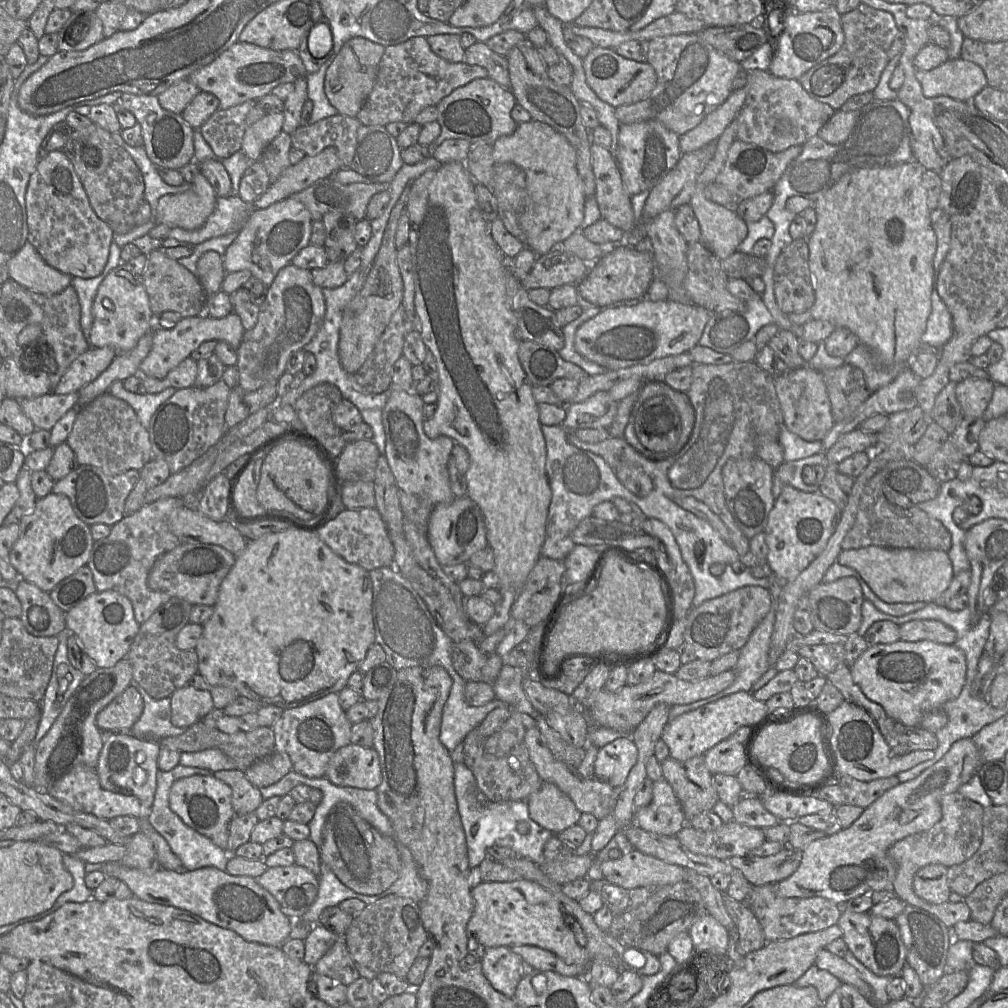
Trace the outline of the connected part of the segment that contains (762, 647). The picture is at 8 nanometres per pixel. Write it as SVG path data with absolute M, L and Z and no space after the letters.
M770 609L768 614L753 630L747 643L739 650L738 662L733 669L736 674L733 684L709 698L690 704L671 706L668 721L725 696L740 691L751 692L754 683L771 668L769 650L775 623L775 611Z

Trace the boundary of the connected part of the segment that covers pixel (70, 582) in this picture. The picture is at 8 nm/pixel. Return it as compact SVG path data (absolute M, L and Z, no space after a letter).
M82 566L74 574L58 583L49 596L64 613L75 607L91 594L97 592L89 567Z

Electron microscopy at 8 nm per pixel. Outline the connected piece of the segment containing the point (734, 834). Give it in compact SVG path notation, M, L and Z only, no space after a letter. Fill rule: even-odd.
M735 821L723 823L714 831L697 830L686 824L676 838L689 851L727 861L733 856L746 856L766 840L765 831Z

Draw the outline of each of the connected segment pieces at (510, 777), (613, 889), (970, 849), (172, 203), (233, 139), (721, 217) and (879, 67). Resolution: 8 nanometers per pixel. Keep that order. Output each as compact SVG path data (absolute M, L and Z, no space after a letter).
M475 727L464 739L463 762L473 772L477 789L491 803L526 801L543 783L530 760L527 747L521 743L516 745L508 754L500 758L492 758L484 752L486 738L488 737L481 735Z
M606 879L590 880L590 890L597 892L612 915L609 933L629 948L649 951L657 957L666 952L669 943L691 926L707 909L697 889L685 881L668 885L649 885L625 889Z
M959 792L944 795L941 798L941 819L929 830L909 835L896 841L888 850L894 861L897 872L892 883L896 897L908 905L922 908L938 917L948 928L957 922L970 920L971 912L965 901L946 901L931 904L918 897L913 889L913 878L916 872L929 864L942 864L947 867L960 864L969 859L979 848L982 841L982 816L984 807Z
M198 173L187 192L159 199L155 221L170 228L196 230L215 210L217 197L209 181Z
M259 99L249 100L228 109L218 109L197 129L217 159L227 159L241 150L246 116L258 102Z
M735 118L716 140L716 153L706 165L703 172L698 176L696 188L689 202L699 222L701 242L721 261L736 252L738 245L746 238L748 228L745 221L741 219L733 209L716 204L707 199L705 196L705 189L709 184L715 183L717 175L724 166L728 150L736 139L736 133L737 127Z
M864 3L842 14L841 26L845 35L842 48L797 79L812 98L830 105L835 110L839 110L849 98L872 92L876 88L883 70L890 61L888 51L893 41L900 37L900 31L890 13Z

